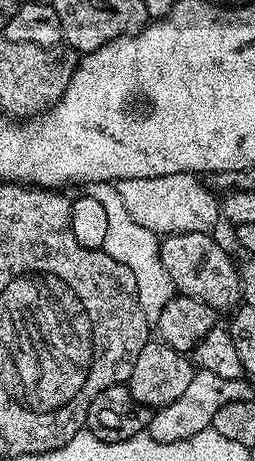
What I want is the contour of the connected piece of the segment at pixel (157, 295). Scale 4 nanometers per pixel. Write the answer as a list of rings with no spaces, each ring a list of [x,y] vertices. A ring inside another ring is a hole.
[[[91,183],[88,194],[96,197],[96,201],[100,201],[100,205],[104,205],[108,212],[108,234],[104,236],[102,250],[116,261],[120,261],[120,265],[128,265],[128,269],[132,269],[132,277],[136,277],[140,309],[144,309],[149,323],[157,324],[160,309],[164,309],[164,305],[168,305],[168,301],[176,294],[172,281],[164,269],[159,236],[132,219],[114,183]]]

